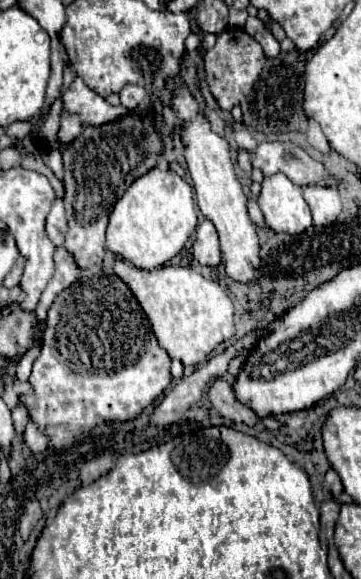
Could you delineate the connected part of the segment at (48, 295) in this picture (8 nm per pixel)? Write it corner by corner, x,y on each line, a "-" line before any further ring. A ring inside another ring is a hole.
56,248
56,252
54,252
54,264
56,264
54,276
48,282
46,290
42,292
42,298
40,298
40,304
38,304
38,310
36,310
36,314
38,314
38,318
42,322
46,320
46,312
50,308
50,304
54,302
54,298
80,276
80,268
74,264
70,252
66,252
64,248

